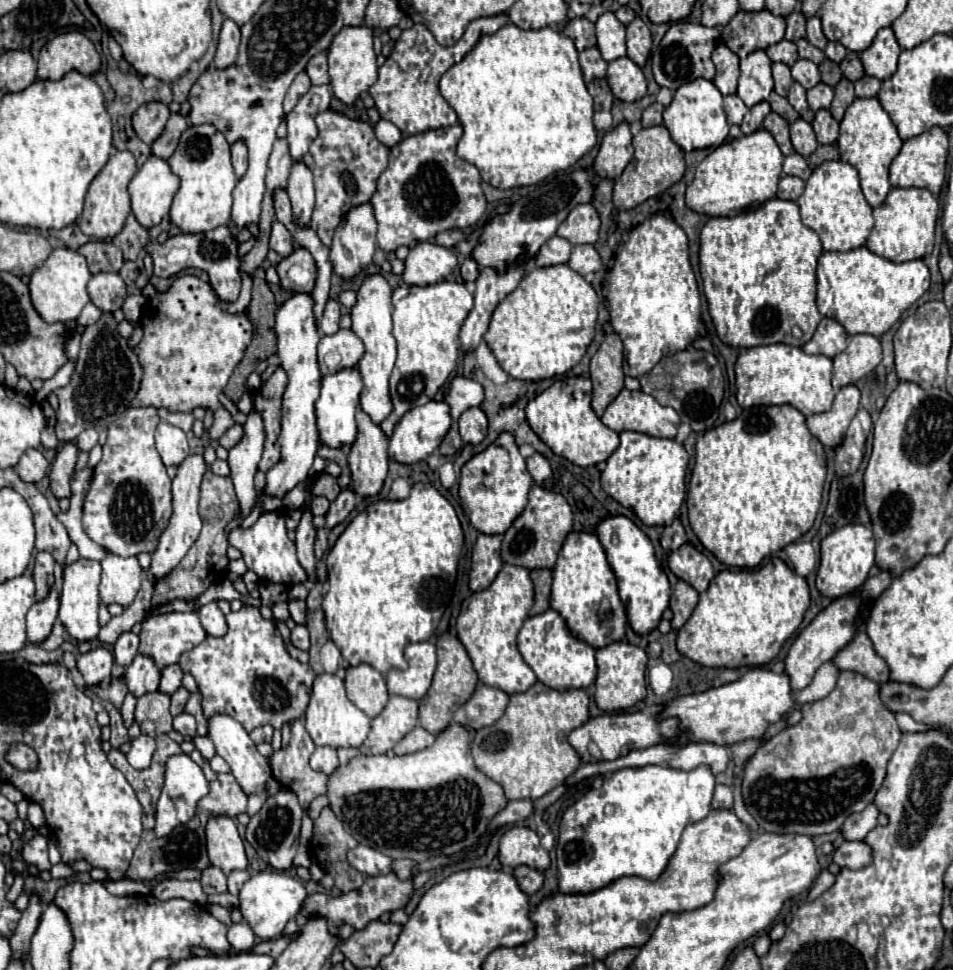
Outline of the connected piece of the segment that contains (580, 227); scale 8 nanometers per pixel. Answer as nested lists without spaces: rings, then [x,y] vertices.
[[[580,204],[568,218],[560,224],[558,236],[566,238],[570,244],[594,244],[598,240],[600,218],[592,204]]]

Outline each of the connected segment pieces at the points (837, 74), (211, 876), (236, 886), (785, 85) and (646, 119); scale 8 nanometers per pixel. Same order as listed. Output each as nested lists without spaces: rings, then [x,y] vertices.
[[[828,58],[820,64],[820,74],[822,74],[822,82],[828,84],[828,86],[836,86],[840,82],[840,78],[842,78],[842,72],[840,72],[838,64],[834,64]]]
[[[206,868],[202,872],[202,878],[200,878],[200,884],[204,888],[206,894],[220,894],[220,892],[226,892],[226,874],[220,870],[220,868]]]
[[[234,870],[230,876],[228,876],[228,892],[230,894],[238,894],[238,890],[242,888],[242,884],[250,878],[250,872],[248,870]]]
[[[772,64],[772,76],[774,76],[774,90],[780,94],[780,96],[786,96],[788,94],[788,88],[792,86],[792,76],[790,76],[790,66],[786,64]]]
[[[650,104],[650,108],[646,108],[642,114],[642,126],[648,128],[648,126],[662,124],[662,112],[664,112],[662,104]]]

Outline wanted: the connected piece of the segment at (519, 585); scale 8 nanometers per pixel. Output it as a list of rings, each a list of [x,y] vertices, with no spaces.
[[[504,564],[496,580],[480,592],[474,592],[462,602],[460,616],[456,620],[458,638],[464,644],[482,684],[504,690],[506,694],[526,692],[534,682],[536,674],[524,662],[516,648],[516,636],[534,602],[534,584],[526,568]]]

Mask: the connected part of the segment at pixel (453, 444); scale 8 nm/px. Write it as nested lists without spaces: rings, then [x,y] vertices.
[[[454,422],[452,428],[450,428],[450,432],[446,434],[446,438],[442,440],[438,452],[444,454],[444,456],[454,456],[454,454],[462,448],[462,444],[464,444],[464,442],[462,442],[462,438],[460,438],[460,434],[458,434],[458,424]]]

